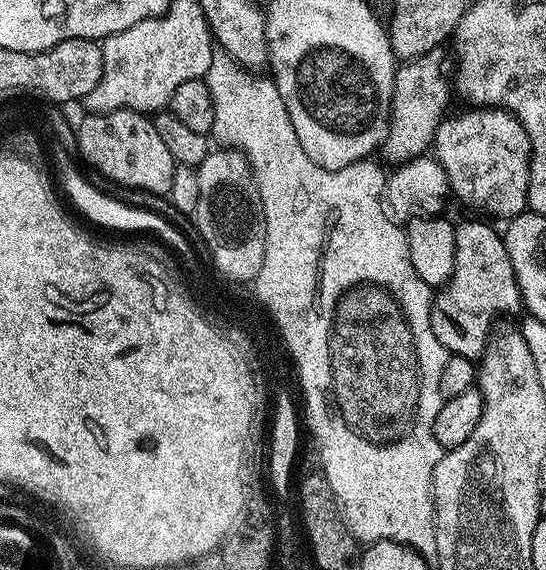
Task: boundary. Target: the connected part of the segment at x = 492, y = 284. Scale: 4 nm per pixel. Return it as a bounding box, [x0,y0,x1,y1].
[432,218,522,361]

